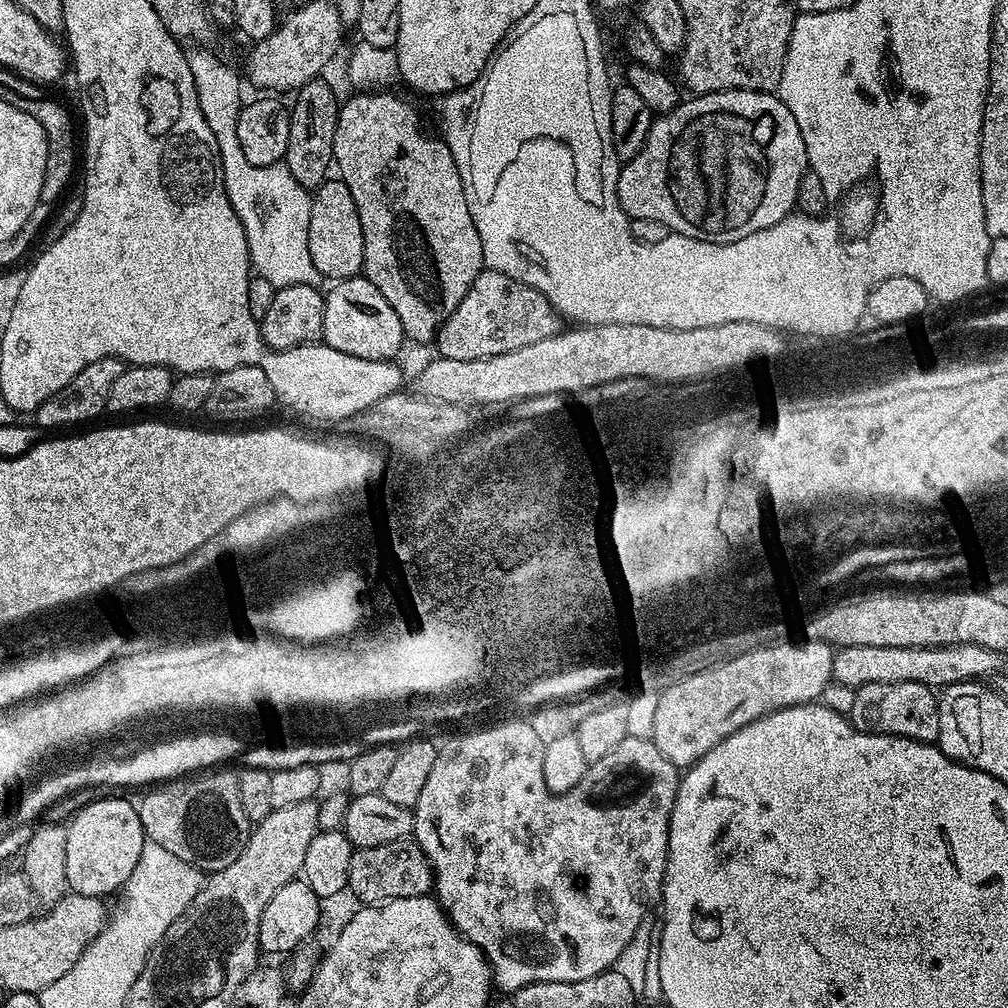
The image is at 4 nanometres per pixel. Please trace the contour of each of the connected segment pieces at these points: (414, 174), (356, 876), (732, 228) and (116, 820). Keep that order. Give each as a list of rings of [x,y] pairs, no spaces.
[[[360,90],[347,101],[341,103],[338,114],[338,126],[334,130],[334,146],[332,147],[332,159],[334,168],[339,179],[344,181],[346,190],[354,198],[354,206],[358,206],[358,222],[362,222],[362,242],[364,243],[364,270],[363,275],[367,276],[378,290],[382,290],[382,298],[394,306],[394,314],[398,314],[398,322],[402,322],[402,330],[409,341],[428,340],[435,341],[440,327],[458,310],[458,302],[466,298],[466,290],[478,278],[478,274],[484,271],[486,265],[482,254],[482,242],[478,238],[478,230],[474,226],[474,218],[470,206],[466,202],[466,190],[462,178],[458,174],[458,166],[454,162],[454,154],[450,146],[439,136],[431,136],[424,129],[424,124],[420,121],[420,112],[408,100],[403,100],[400,96],[395,96],[392,90]]]
[[[411,839],[386,842],[386,846],[370,846],[353,851],[348,875],[349,893],[360,899],[361,905],[382,904],[386,900],[427,896],[433,891],[432,867],[426,854]]]
[[[722,90],[721,92],[706,92],[693,95],[691,98],[681,99],[680,105],[674,110],[657,115],[650,126],[650,134],[646,134],[646,142],[634,158],[623,161],[620,177],[616,179],[616,193],[620,209],[632,220],[650,218],[654,222],[662,222],[669,233],[698,238],[702,242],[725,244],[738,242],[738,238],[746,238],[746,234],[754,234],[758,230],[766,230],[782,218],[793,215],[798,198],[798,182],[802,174],[809,171],[810,161],[806,154],[806,142],[802,138],[802,130],[798,122],[794,122],[794,114],[782,101],[779,95],[770,92],[755,92],[754,90]]]
[[[116,796],[96,800],[93,804],[86,805],[64,828],[64,847],[62,849],[64,880],[77,896],[108,898],[111,892],[116,891],[117,893],[130,874],[134,872],[134,866],[138,866],[138,862],[145,855],[144,844],[146,845],[144,827],[140,821],[137,805],[133,801],[131,804],[130,801],[119,800]]]

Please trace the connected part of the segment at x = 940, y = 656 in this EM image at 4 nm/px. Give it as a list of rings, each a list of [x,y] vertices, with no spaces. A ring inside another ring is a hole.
[[[951,644],[941,648],[906,648],[902,646],[850,646],[840,648],[832,658],[832,679],[837,684],[845,684],[847,688],[860,688],[870,682],[922,682],[927,688],[943,690],[949,684],[976,682],[980,676],[988,676],[991,672],[999,673],[1001,653],[991,652],[977,644]]]

